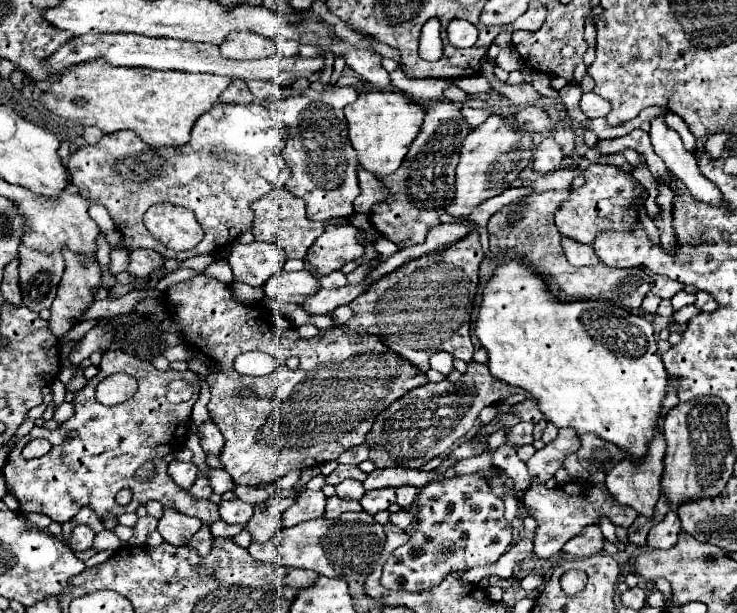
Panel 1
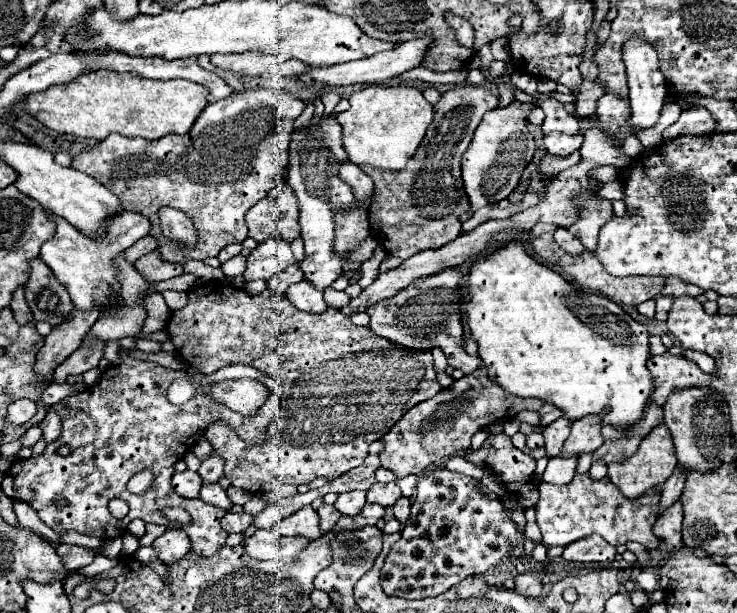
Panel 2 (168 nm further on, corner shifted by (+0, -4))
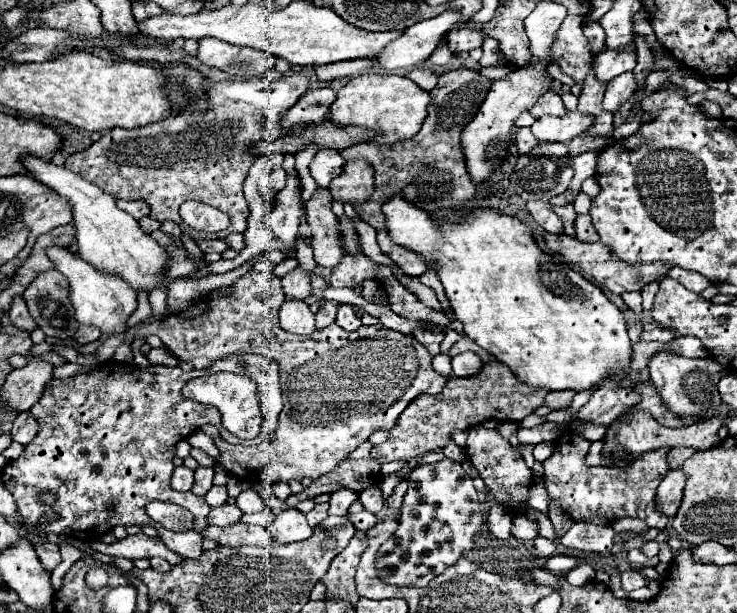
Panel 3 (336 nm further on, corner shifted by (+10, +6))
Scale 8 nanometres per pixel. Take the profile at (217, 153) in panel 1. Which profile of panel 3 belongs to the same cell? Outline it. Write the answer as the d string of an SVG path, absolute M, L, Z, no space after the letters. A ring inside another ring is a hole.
M303 74L283 76L279 80L251 78L217 82L205 92L205 100L209 104L207 110L189 108L177 116L169 116L135 130L111 128L89 148L71 154L65 164L71 170L77 170L85 180L109 190L115 198L145 200L151 208L149 216L153 220L171 220L179 224L179 228L195 242L245 232L249 206L243 198L243 182L255 160L253 146L261 140L281 136L281 118L307 90L309 80ZM187 200L197 200L227 212L231 226L223 232L209 234L181 224L179 206Z

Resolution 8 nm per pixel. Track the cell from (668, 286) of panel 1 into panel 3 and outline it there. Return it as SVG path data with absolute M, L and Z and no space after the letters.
M673 266L673 268L667 272L667 278L679 280L687 290L697 292L697 294L699 294L701 290L705 290L707 286L711 286L711 282L709 282L705 276L701 276L701 274L697 274L697 272L683 270L683 268L679 268L679 266Z

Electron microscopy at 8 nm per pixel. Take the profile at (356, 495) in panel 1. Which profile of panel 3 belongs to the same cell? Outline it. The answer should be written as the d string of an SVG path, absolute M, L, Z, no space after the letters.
M341 488L341 490L333 492L331 500L329 500L329 514L335 514L335 516L345 514L355 500L359 500L359 494L355 490Z

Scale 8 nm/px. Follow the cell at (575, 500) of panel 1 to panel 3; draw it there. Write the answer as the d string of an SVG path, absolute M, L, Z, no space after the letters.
M563 432L563 436L557 440L555 452L543 462L545 476L543 484L551 500L557 500L567 516L571 516L575 522L591 522L591 524L611 524L621 518L639 518L649 528L663 530L669 524L669 518L663 514L657 514L655 510L655 492L659 482L669 472L669 466L665 462L665 454L669 450L653 450L653 454L645 454L645 458L639 458L633 462L629 470L617 470L617 468L589 468L585 466L585 454L589 450L591 442L573 434Z

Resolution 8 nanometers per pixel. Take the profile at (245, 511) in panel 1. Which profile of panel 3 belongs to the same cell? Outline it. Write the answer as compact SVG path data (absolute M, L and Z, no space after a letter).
M223 504L223 506L211 508L211 512L207 516L207 522L211 526L229 526L229 524L239 522L241 516L243 516L243 512L235 504Z

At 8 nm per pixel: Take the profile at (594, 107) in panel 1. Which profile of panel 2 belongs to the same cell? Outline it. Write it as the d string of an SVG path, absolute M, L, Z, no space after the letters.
M605 94L597 102L597 120L605 130L617 132L627 122L627 116L631 116L629 110L629 100L623 100L623 96Z

